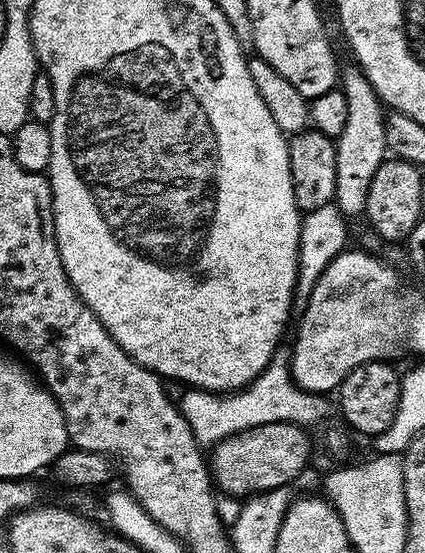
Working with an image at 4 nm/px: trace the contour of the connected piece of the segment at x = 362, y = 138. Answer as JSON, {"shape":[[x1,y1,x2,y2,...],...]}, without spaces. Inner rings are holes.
{"shape":[[350,64,343,70,341,89,345,100,349,100,349,116,345,120,345,132,335,139,335,155,337,156,337,184,335,185,335,202,339,210,346,216,364,213,369,184,373,184,373,176,377,168,388,157,389,151,385,140,385,106,379,101,379,94,369,84,358,65]]}

